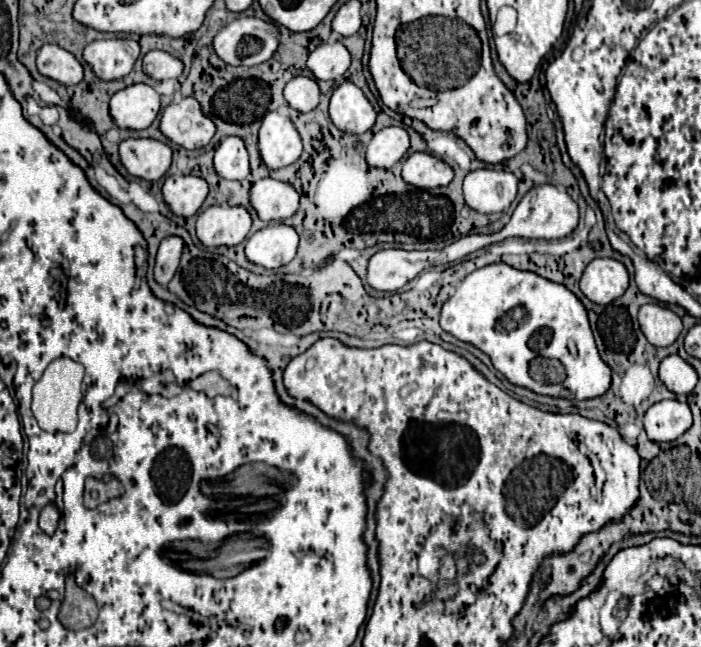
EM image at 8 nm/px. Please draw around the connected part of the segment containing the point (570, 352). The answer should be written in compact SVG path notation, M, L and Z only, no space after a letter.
M488 264L468 274L442 306L440 326L456 338L478 346L486 352L498 372L502 372L512 384L528 388L536 394L558 396L568 400L586 400L602 396L610 388L610 368L598 354L594 334L588 322L584 304L564 284L556 284L548 278L536 276L536 272L518 270L510 264Z

